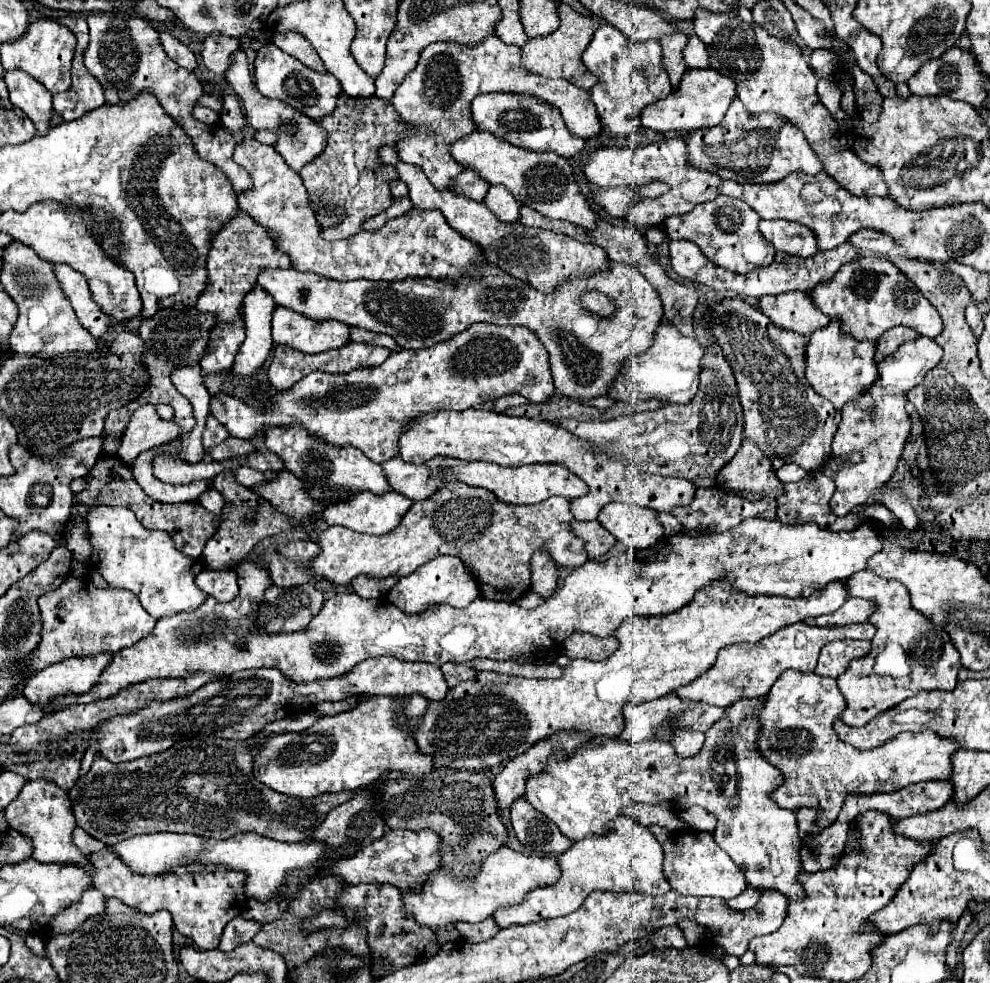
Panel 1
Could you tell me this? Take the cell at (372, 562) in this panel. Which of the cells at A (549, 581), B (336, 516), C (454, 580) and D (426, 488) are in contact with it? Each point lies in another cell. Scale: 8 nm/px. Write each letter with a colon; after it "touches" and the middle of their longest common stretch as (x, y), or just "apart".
A: touches (531, 560)
B: touches (372, 533)
C: touches (448, 555)
D: touches (429, 496)

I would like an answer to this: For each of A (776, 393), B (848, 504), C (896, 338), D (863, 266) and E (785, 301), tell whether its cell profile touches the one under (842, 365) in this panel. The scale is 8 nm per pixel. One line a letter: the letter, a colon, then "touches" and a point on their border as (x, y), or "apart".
A: touches (812, 386)
B: touches (864, 391)
C: touches (874, 354)
D: touches (848, 335)
E: touches (818, 329)

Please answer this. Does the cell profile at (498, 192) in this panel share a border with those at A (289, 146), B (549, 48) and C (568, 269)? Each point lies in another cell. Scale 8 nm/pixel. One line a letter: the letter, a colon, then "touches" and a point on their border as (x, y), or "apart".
A: apart
B: apart
C: touches (496, 215)

